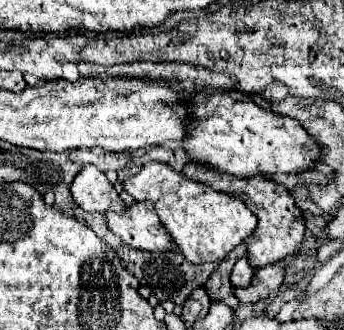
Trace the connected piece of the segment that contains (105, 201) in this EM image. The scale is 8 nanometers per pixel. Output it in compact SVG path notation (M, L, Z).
M85 165L79 171L79 175L71 183L71 193L73 193L75 203L83 211L97 211L97 213L115 211L115 213L121 213L127 209L125 201L121 201L115 187L107 181L105 173L101 173L93 165Z

